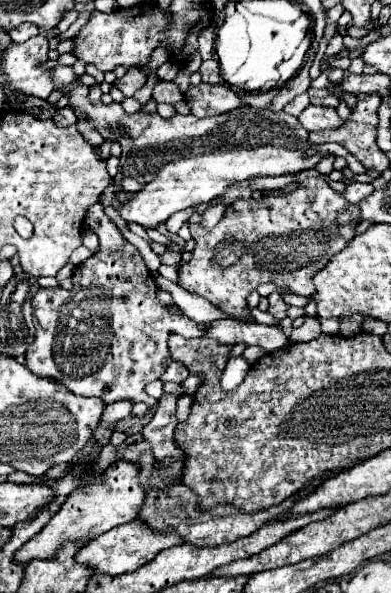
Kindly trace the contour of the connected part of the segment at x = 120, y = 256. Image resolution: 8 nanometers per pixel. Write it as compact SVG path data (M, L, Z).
M95 203L87 209L85 223L99 237L99 251L85 259L73 271L73 289L65 291L61 287L55 289L39 289L33 297L33 317L35 317L35 339L25 353L25 367L39 377L57 379L69 391L81 397L99 397L103 403L115 401L143 401L151 403L153 399L145 393L145 385L151 379L159 379L167 365L172 361L167 349L167 337L171 333L179 333L181 337L203 337L205 323L197 325L181 311L169 311L169 305L161 305L155 301L155 281L151 271L147 269L141 253L131 245L117 225L103 213L103 205Z

